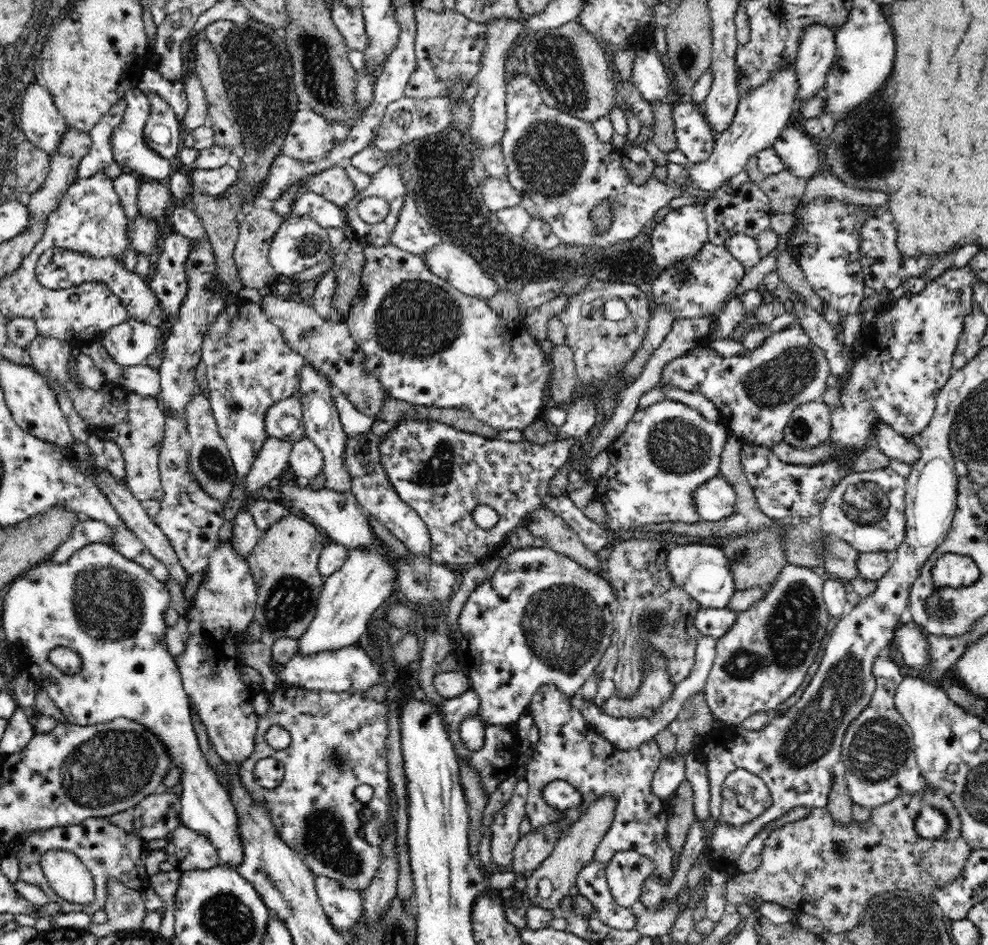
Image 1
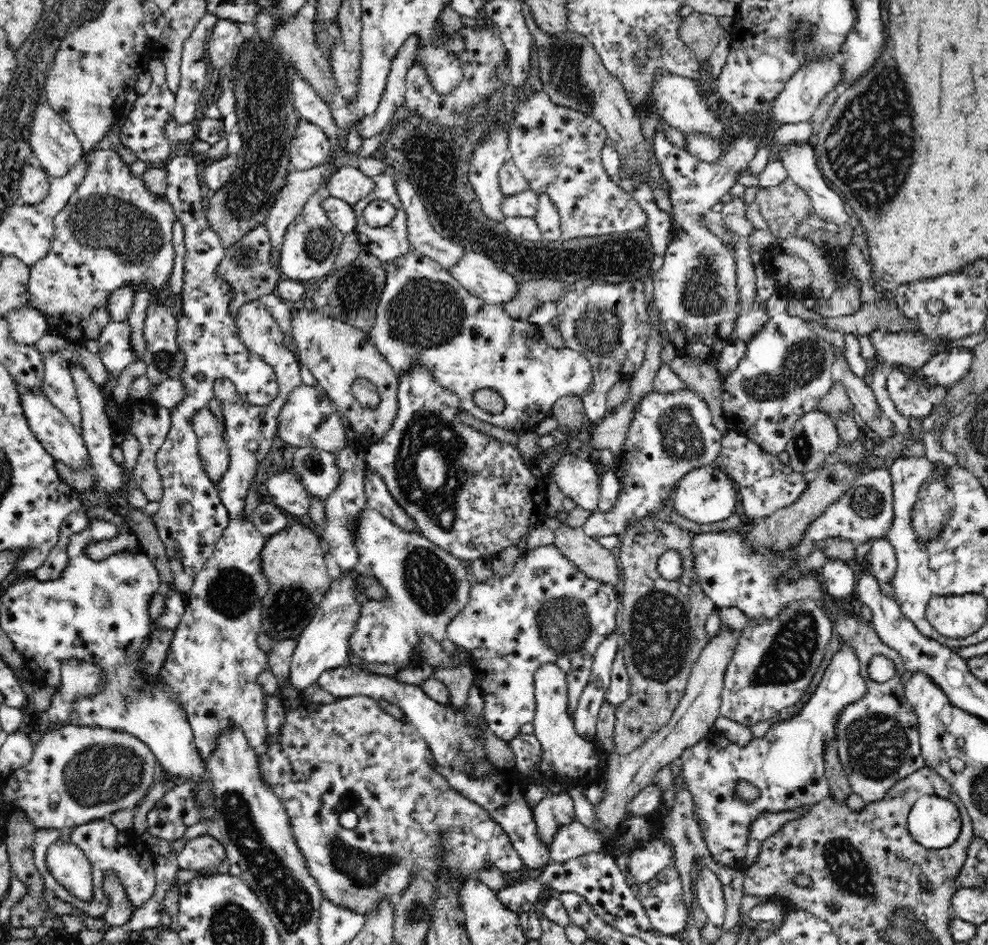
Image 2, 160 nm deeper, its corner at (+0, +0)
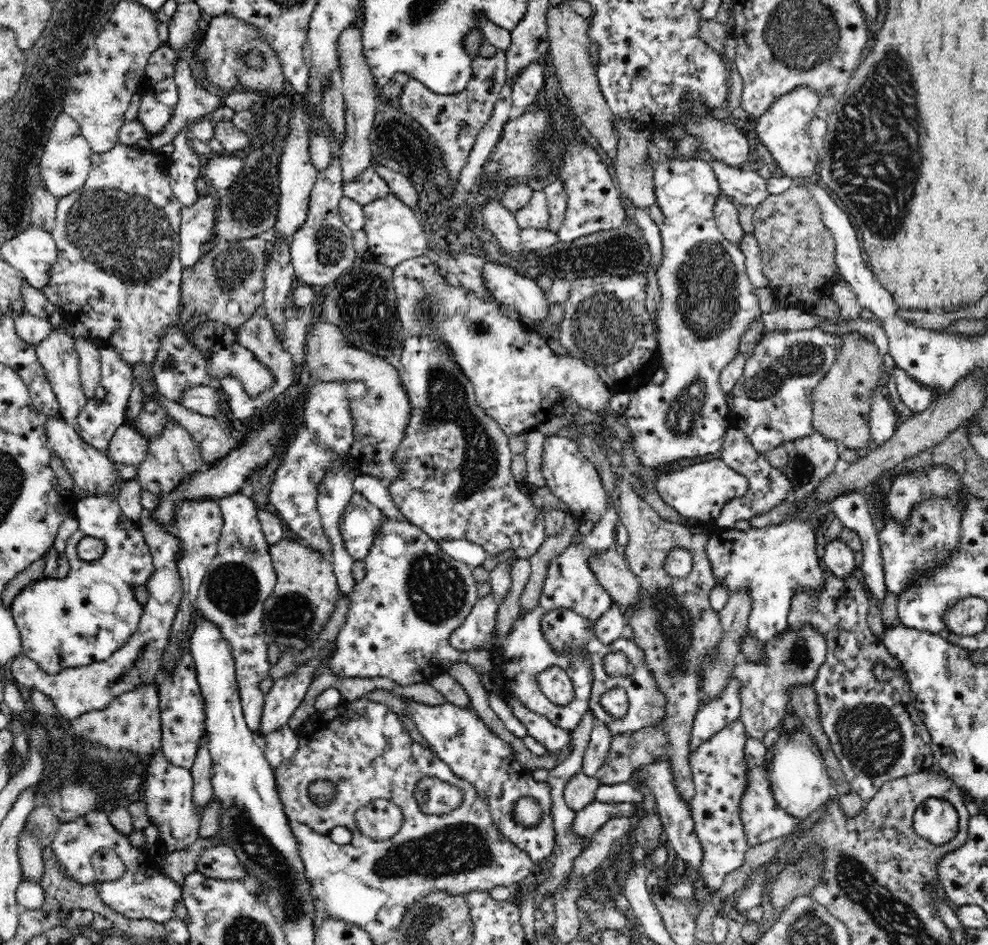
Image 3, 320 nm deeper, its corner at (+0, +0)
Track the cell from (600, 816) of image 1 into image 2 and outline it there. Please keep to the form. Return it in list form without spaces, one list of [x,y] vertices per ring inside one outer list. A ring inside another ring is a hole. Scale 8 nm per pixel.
[[[721,628],[702,649],[688,679],[686,692],[680,698],[666,726],[654,732],[644,744],[640,744],[630,754],[616,754],[612,751],[606,756],[605,795],[598,804],[594,804],[597,826],[588,831],[601,834],[602,840],[610,841],[612,834],[617,832],[626,818],[624,807],[627,802],[648,784],[652,784],[660,768],[680,759],[684,749],[700,742],[712,732],[713,724],[720,716],[720,692],[724,686],[724,672],[728,668],[728,660],[732,658],[732,648],[736,646],[738,635],[738,632],[730,631],[729,628]]]

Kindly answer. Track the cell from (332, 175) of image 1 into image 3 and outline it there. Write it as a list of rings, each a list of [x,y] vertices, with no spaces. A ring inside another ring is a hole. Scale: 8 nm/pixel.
[[[372,166],[362,170],[356,178],[343,182],[342,192],[344,197],[355,200],[361,205],[374,202],[378,198],[386,198],[388,194],[393,194],[388,183]]]

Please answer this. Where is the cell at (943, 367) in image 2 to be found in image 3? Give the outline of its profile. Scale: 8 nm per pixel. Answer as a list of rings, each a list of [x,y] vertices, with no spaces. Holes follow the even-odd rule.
[[[895,366],[894,377],[900,400],[908,410],[912,411],[912,415],[927,410],[930,404],[935,400],[934,398],[938,398],[935,391],[910,379],[898,366]]]

